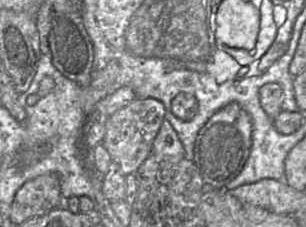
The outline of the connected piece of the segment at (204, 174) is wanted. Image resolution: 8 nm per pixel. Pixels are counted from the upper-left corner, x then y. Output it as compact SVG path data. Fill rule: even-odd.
M238 103L215 112L199 130L193 149L193 163L207 187L225 189L243 168L252 144L252 120Z

